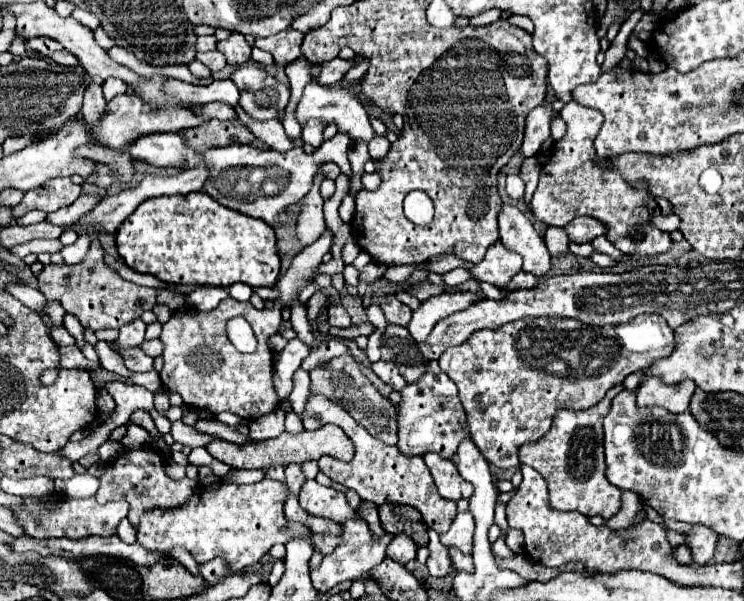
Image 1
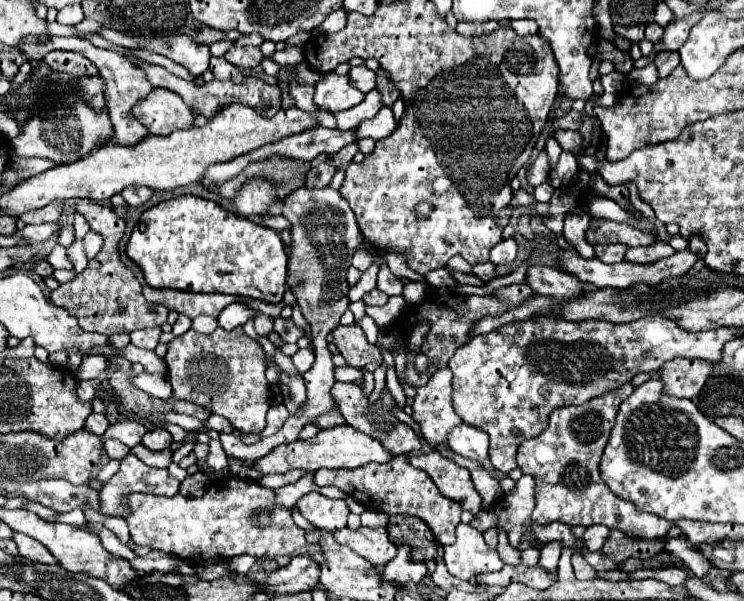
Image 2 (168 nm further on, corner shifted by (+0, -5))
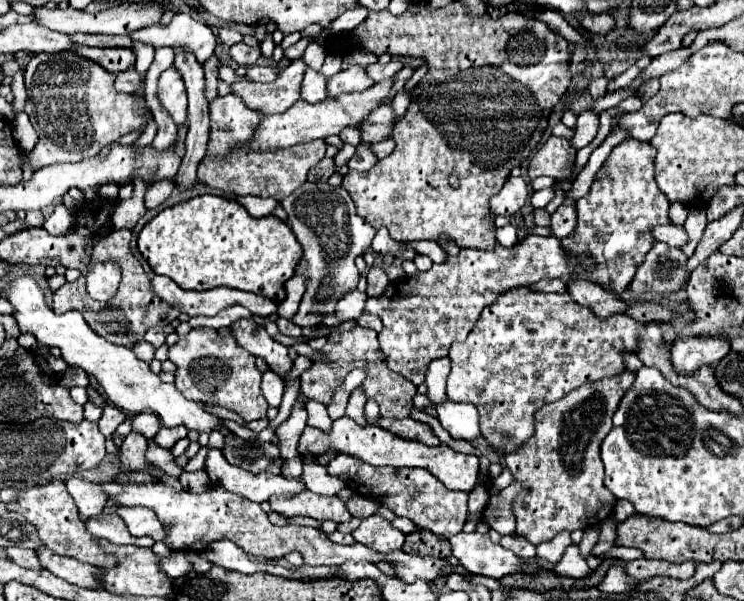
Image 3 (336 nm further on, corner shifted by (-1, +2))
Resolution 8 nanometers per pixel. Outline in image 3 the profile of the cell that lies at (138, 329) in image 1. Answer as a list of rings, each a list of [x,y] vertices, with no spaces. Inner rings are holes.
[[[153,327],[153,329],[149,329],[149,331],[145,333],[145,341],[151,343],[153,347],[161,347],[161,345],[165,343],[165,331],[163,331],[163,327]]]

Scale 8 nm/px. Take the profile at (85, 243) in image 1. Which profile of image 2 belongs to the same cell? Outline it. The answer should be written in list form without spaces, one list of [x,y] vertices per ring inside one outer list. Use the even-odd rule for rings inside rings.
[[[88,232],[82,242],[84,242],[84,252],[86,252],[88,260],[92,260],[100,252],[100,248],[102,248],[102,238],[96,232]]]

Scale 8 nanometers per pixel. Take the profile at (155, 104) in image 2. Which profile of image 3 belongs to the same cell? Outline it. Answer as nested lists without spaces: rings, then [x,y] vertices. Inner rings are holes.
[[[175,67],[167,69],[159,77],[159,99],[163,107],[171,113],[177,125],[183,125],[187,121],[187,93],[184,82],[181,81]]]

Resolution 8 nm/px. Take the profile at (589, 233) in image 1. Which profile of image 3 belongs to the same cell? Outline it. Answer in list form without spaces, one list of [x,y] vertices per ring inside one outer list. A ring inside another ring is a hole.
[[[657,225],[657,227],[653,227],[653,237],[657,241],[663,241],[669,247],[677,247],[677,249],[681,249],[689,241],[685,229],[677,227],[677,225]]]

